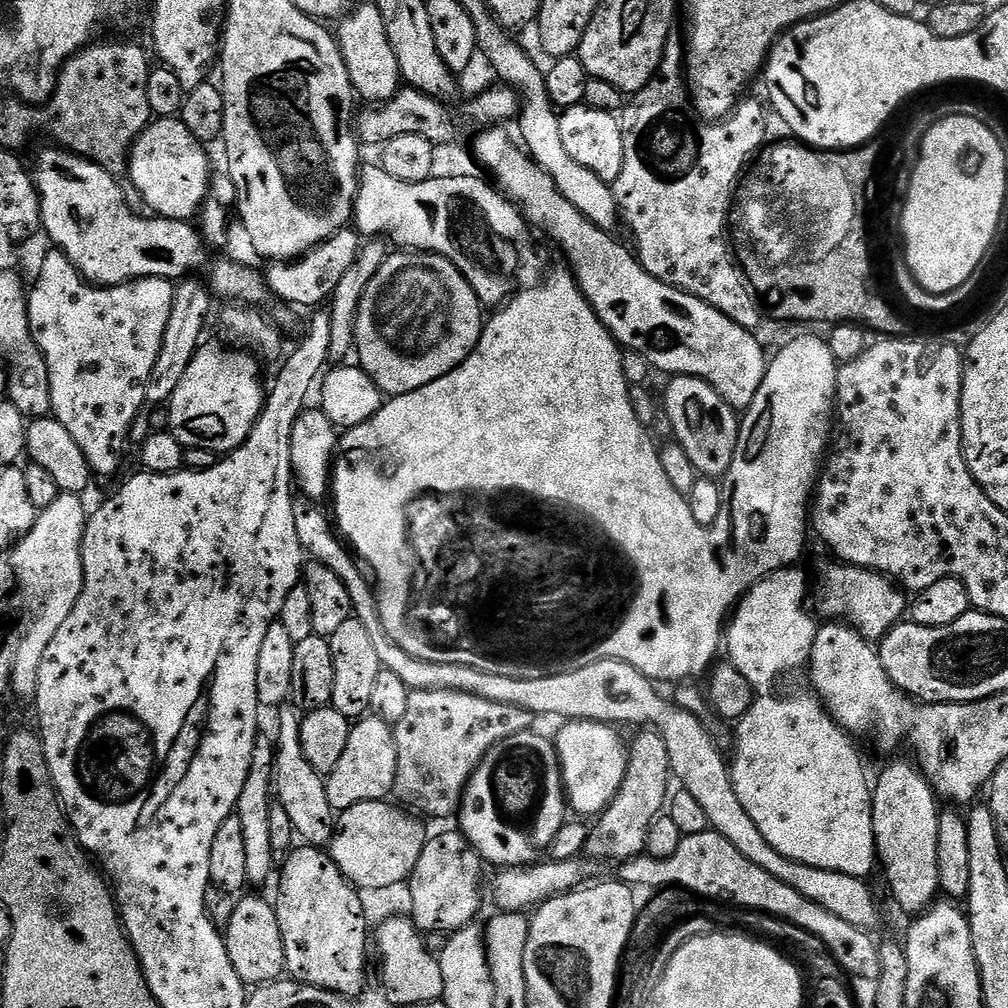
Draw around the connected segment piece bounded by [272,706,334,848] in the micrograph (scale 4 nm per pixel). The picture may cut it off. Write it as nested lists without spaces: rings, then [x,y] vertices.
[[[284,706],[279,709],[280,729],[274,735],[276,761],[272,767],[272,783],[275,799],[286,810],[290,817],[292,831],[300,836],[305,845],[313,848],[324,848],[332,842],[334,829],[334,809],[330,806],[328,786],[325,777],[319,776],[306,756],[302,754],[302,736],[300,734],[301,717],[297,709]]]

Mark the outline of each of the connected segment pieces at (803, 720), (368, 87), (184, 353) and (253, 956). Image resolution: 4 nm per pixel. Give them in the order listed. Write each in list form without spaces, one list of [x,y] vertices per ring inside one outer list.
[[[800,566],[783,568],[777,572],[772,572],[766,578],[762,578],[754,587],[749,588],[740,598],[740,603],[736,605],[730,616],[730,623],[726,628],[726,656],[731,664],[738,670],[738,674],[742,674],[742,678],[746,678],[746,682],[752,687],[756,697],[752,704],[748,707],[748,713],[740,717],[735,725],[734,731],[734,751],[730,756],[730,771],[732,773],[732,785],[734,786],[734,794],[738,794],[738,802],[742,802],[742,806],[746,810],[746,814],[750,814],[750,818],[754,818],[754,826],[758,826],[758,830],[762,834],[762,838],[766,838],[766,842],[770,842],[770,846],[774,846],[774,850],[778,850],[778,854],[782,854],[788,860],[794,862],[802,862],[806,866],[818,866],[822,870],[834,870],[842,874],[850,874],[861,878],[868,878],[878,864],[876,855],[876,835],[874,834],[874,826],[872,825],[872,788],[870,787],[870,776],[864,773],[864,764],[860,761],[860,752],[856,749],[857,741],[853,739],[849,733],[844,731],[842,725],[836,723],[831,716],[824,710],[824,704],[820,701],[820,697],[811,691],[796,692],[793,696],[768,696],[776,688],[776,683],[783,676],[788,676],[791,672],[796,672],[800,667],[807,665],[812,658],[812,647],[816,641],[818,631],[817,621],[814,619],[813,613],[804,609],[804,595],[810,592],[810,576],[800,569]]]
[[[374,2],[360,4],[351,9],[339,21],[338,43],[340,53],[346,62],[346,70],[350,74],[352,91],[372,106],[385,104],[394,98],[402,87],[398,58],[394,58],[394,50],[390,46],[390,38],[386,38],[386,22],[382,22],[382,14]]]
[[[185,278],[175,285],[170,322],[166,322],[166,334],[162,334],[162,350],[158,350],[158,362],[154,362],[154,370],[150,370],[150,378],[144,387],[145,401],[152,406],[164,406],[171,400],[174,390],[178,390],[178,382],[182,382],[182,374],[186,374],[186,366],[190,366],[205,339],[204,323],[214,298],[207,283],[199,284],[192,279],[196,278]]]
[[[247,896],[237,899],[234,914],[229,918],[223,933],[224,945],[228,947],[234,970],[238,970],[238,978],[242,978],[246,986],[270,984],[273,980],[281,979],[286,972],[276,910],[269,901],[267,904],[256,896]]]

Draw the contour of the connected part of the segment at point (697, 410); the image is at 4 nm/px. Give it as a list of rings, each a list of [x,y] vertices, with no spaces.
[[[674,376],[667,381],[668,389],[662,396],[662,411],[670,416],[673,422],[673,434],[675,443],[680,444],[682,450],[686,452],[686,457],[696,468],[697,473],[704,478],[724,478],[727,477],[728,468],[732,465],[734,450],[738,442],[740,433],[740,420],[737,409],[732,408],[720,395],[714,386],[710,386],[702,378],[697,376]]]

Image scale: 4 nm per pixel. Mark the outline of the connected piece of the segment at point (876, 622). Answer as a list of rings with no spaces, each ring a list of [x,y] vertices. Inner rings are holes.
[[[831,562],[814,572],[814,612],[821,621],[840,622],[852,625],[867,640],[879,642],[906,616],[905,593],[889,577],[871,572],[869,568],[855,568],[853,564]]]

